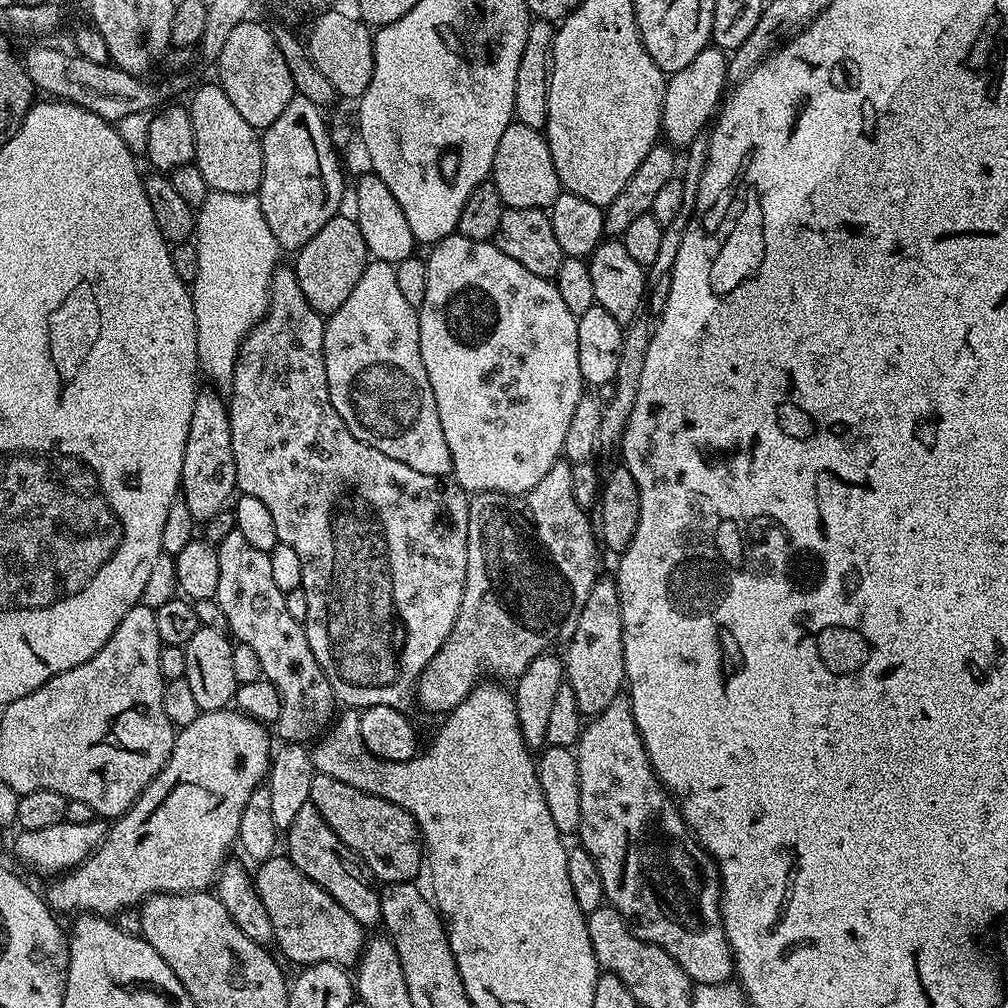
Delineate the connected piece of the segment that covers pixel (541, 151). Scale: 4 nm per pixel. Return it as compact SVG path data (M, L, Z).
M519 122L506 126L506 134L502 134L498 150L494 150L490 182L498 190L505 208L551 209L562 189L545 133Z

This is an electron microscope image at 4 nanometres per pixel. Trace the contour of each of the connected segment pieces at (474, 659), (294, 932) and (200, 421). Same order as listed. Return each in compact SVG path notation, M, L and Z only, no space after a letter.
M561 458L556 464L550 466L550 472L534 490L524 492L520 496L507 496L501 492L477 492L468 501L468 545L466 546L466 586L462 594L462 606L458 610L458 618L454 622L454 630L442 642L438 654L430 658L426 670L422 670L414 689L415 699L428 712L440 712L447 714L453 712L465 698L472 692L477 684L481 683L483 672L489 672L489 677L500 682L512 682L521 676L534 662L534 658L545 655L555 644L563 645L574 634L574 626L578 626L578 614L582 614L582 606L586 606L586 598L590 590L596 585L598 573L596 573L596 544L598 548L598 536L594 531L594 524L588 521L589 513L574 498L574 478L572 477L572 465Z
M284 854L272 856L257 868L260 869L254 872L254 887L258 898L262 898L262 906L266 906L266 914L270 914L270 922L276 935L274 944L275 947L280 947L279 955L285 961L293 960L294 963L300 964L299 966L330 962L345 970L351 969L359 961L366 943L366 930L354 918L350 918L350 914L346 914L346 910L342 910L342 906L338 906L338 902L334 902L334 898L330 898L330 894L326 894L322 886L299 872L294 862Z
M197 391L194 414L190 414L190 434L186 434L180 492L193 518L203 522L225 511L236 491L234 446L230 438L230 418L225 397L220 397L216 392Z

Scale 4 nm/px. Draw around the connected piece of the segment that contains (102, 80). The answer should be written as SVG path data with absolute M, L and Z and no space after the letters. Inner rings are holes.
M34 46L28 49L26 54L23 53L22 63L35 89L39 91L41 89L46 92L44 94L49 97L67 103L82 105L84 109L98 114L99 117L107 120L108 123L116 124L120 119L124 118L124 116L129 116L129 114L135 114L135 112L141 112L141 110L146 109L155 109L163 105L168 99L171 99L172 97L170 96L174 95L178 90L177 86L172 82L158 88L148 84L149 81L141 77L130 75L128 72L121 70L121 68L117 68L113 64L90 62L89 59L84 59L78 54L70 54L50 46Z

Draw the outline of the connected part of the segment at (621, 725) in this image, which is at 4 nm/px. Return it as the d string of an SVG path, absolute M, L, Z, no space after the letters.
M617 698L606 706L597 716L591 717L583 725L580 739L574 745L576 761L578 762L578 782L582 790L582 822L578 833L579 843L594 858L594 866L598 866L598 874L602 874L602 886L607 903L622 914L622 918L628 921L628 929L638 938L666 950L682 970L686 970L688 977L696 984L722 984L731 981L734 976L734 965L732 962L732 950L728 947L728 939L724 933L724 920L720 917L720 897L722 889L720 886L720 869L715 860L704 851L704 848L696 837L688 831L688 825L684 823L679 807L670 795L667 788L661 784L656 776L656 771L652 769L652 764L648 761L648 755L644 749L644 743L640 737L638 726L634 722L632 704L626 698Z

